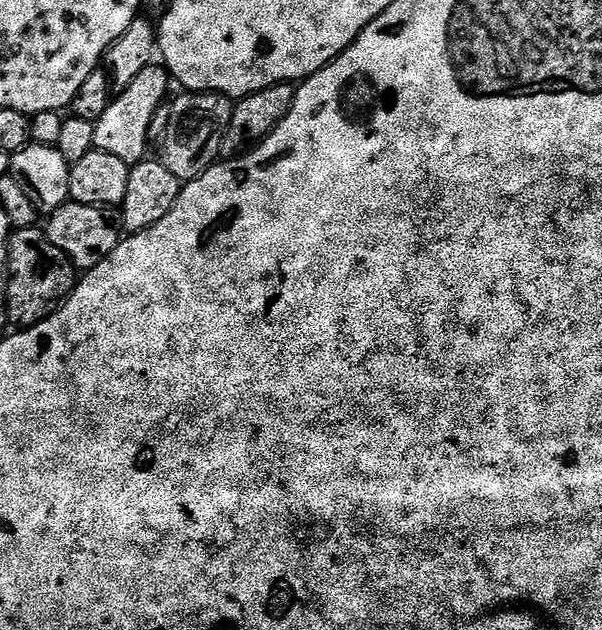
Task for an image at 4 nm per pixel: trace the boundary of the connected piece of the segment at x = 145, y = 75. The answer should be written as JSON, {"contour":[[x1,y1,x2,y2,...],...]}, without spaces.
{"contour":[[154,63,143,67,131,87,120,90,110,101,107,111,95,122,95,149,107,151,107,155,116,155,117,158,123,159,131,167,137,162,146,160,147,153,145,148,151,145,148,137,148,131,151,128,151,119,155,116,155,111,161,105,166,104,171,86,171,78,168,69,164,64]]}

